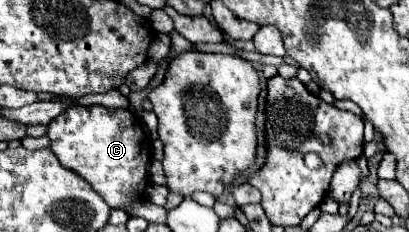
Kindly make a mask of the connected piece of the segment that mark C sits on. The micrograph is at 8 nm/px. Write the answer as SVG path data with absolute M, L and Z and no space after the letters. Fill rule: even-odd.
M69 106L49 124L47 136L59 162L83 176L111 208L127 212L135 200L143 200L149 182L147 164L151 160L151 140L133 112L105 106Z

